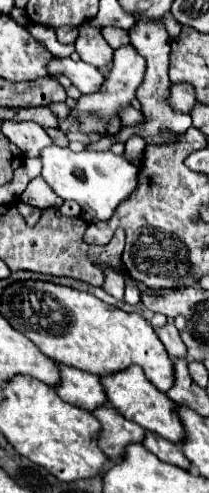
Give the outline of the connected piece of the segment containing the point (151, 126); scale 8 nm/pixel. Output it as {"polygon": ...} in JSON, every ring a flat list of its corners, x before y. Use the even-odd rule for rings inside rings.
{"polygon":[[136,21,134,27,130,29,130,43,134,45,134,49,146,59,146,75,144,75,144,81,138,89,138,101,142,103,142,113,146,117,146,123,142,127,136,127,136,129,122,129,120,131,120,141,124,143,130,135,142,135,146,139,147,144,168,144,173,143,180,133,184,133,190,125,192,125,192,117,186,115,186,113,180,113,180,111,174,111,168,107,168,53,170,53,170,37,162,25,162,21,158,21,156,25,144,25,144,21],[164,129,170,129,174,131,174,137,172,139,164,139,161,135,161,131]]}

